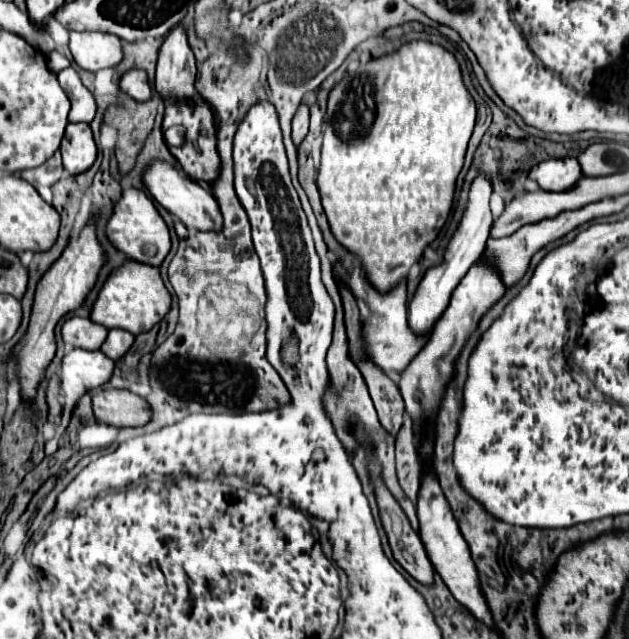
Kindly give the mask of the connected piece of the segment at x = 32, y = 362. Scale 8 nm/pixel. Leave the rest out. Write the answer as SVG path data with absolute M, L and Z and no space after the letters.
M88 223L82 229L80 237L64 249L64 253L56 261L56 265L50 267L50 271L42 277L42 283L38 285L38 291L36 291L36 301L34 301L28 333L16 345L20 389L22 389L22 395L26 399L34 399L36 385L44 377L44 371L46 371L48 363L52 361L52 357L56 353L56 343L54 343L56 323L60 321L60 317L64 317L66 313L70 313L70 311L74 311L82 305L84 297L94 287L94 281L98 277L98 271L100 271L102 263L104 263L104 251L102 251L102 247L96 239L96 231L94 231L92 223Z

